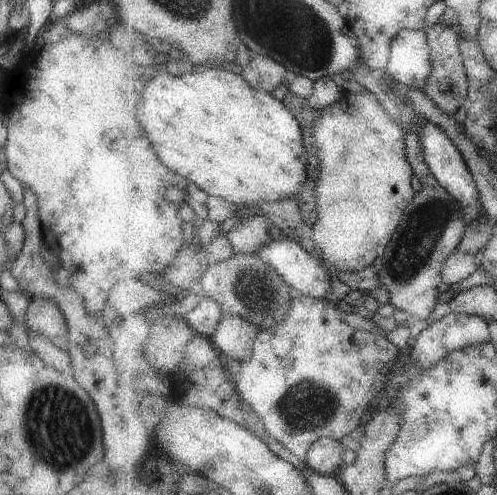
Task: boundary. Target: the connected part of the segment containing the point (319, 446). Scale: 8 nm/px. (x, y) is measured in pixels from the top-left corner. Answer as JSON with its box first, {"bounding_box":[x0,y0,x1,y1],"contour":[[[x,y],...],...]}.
{"bounding_box":[304,438,348,477],"contour":[[[321,438],[310,448],[310,454],[304,460],[320,474],[339,477],[345,465],[344,453],[348,449],[340,440]]]}

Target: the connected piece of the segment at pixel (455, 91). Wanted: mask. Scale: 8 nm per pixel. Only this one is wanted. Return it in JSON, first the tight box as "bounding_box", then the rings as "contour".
{"bounding_box":[426,22,470,114],"contour":[[[438,22],[434,28],[428,32],[429,44],[432,46],[432,62],[434,72],[430,76],[426,92],[432,96],[434,102],[442,110],[448,110],[448,114],[456,114],[465,102],[468,100],[467,95],[470,92],[470,81],[462,52],[462,29],[459,26],[444,26]]]}

